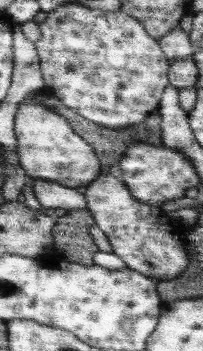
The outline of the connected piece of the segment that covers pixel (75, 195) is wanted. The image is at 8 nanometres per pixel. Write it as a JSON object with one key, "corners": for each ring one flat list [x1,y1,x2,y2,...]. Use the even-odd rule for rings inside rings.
{"corners":[[32,179,32,192,42,208,86,209,85,194,74,188,68,188,56,181,46,179]]}

